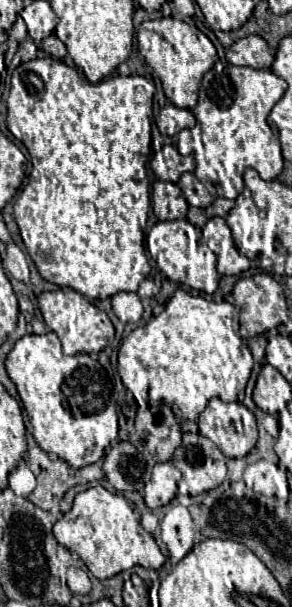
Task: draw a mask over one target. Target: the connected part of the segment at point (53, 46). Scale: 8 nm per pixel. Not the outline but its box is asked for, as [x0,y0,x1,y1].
[41,34,67,59]

